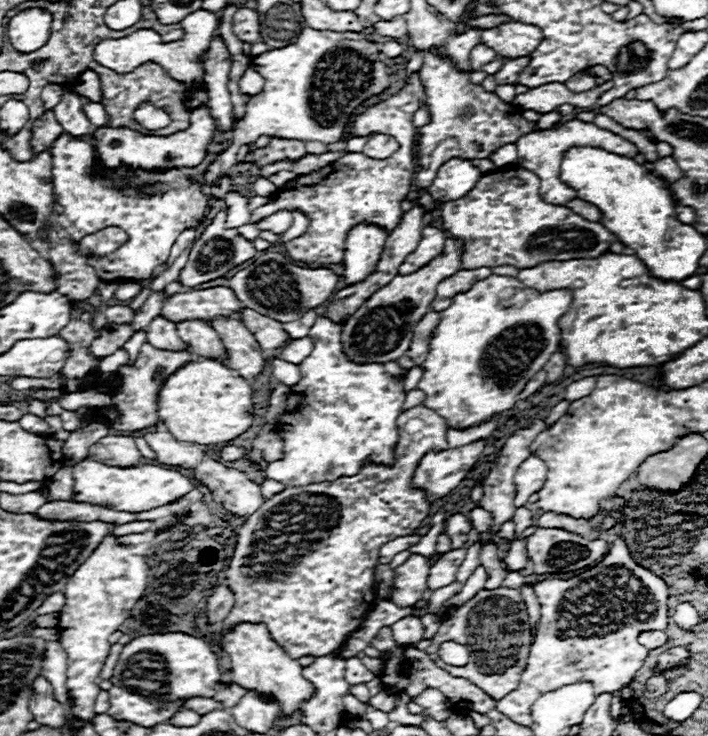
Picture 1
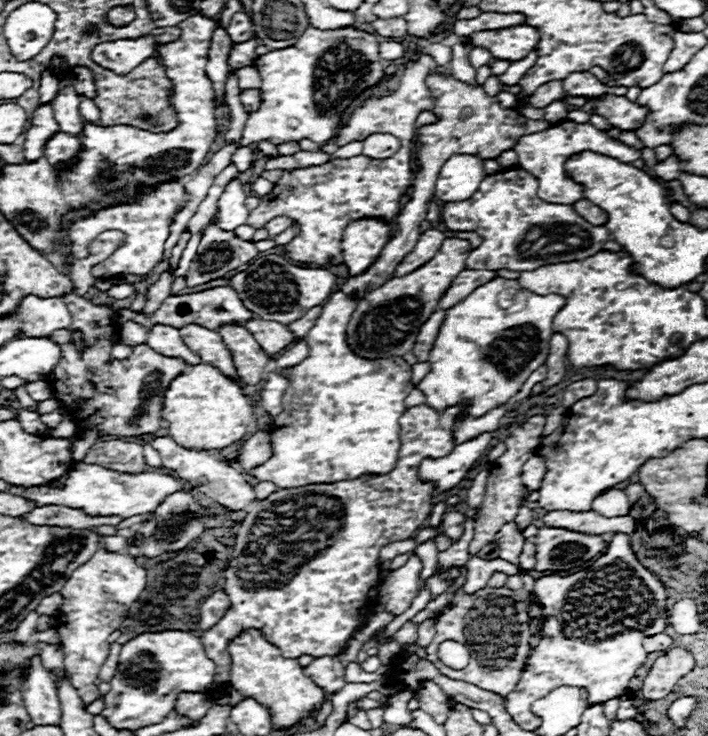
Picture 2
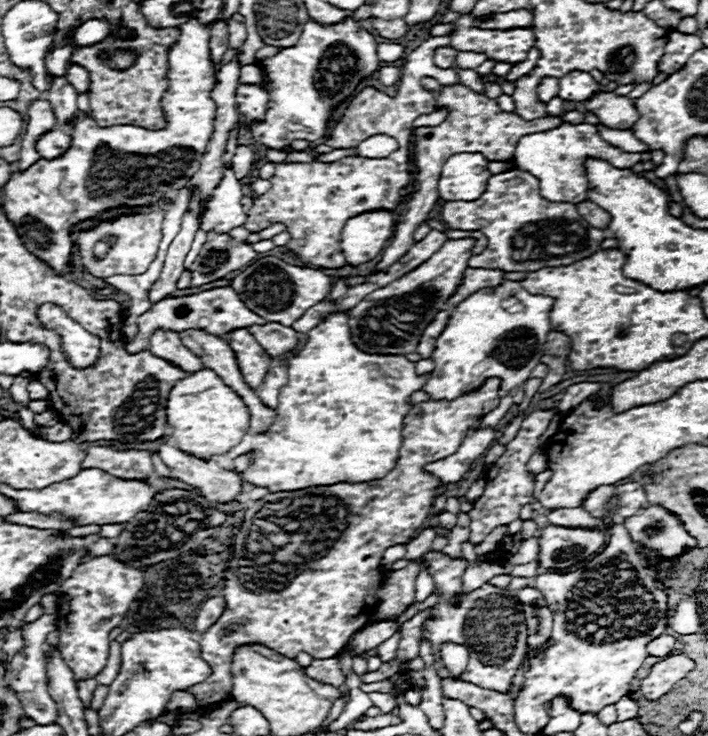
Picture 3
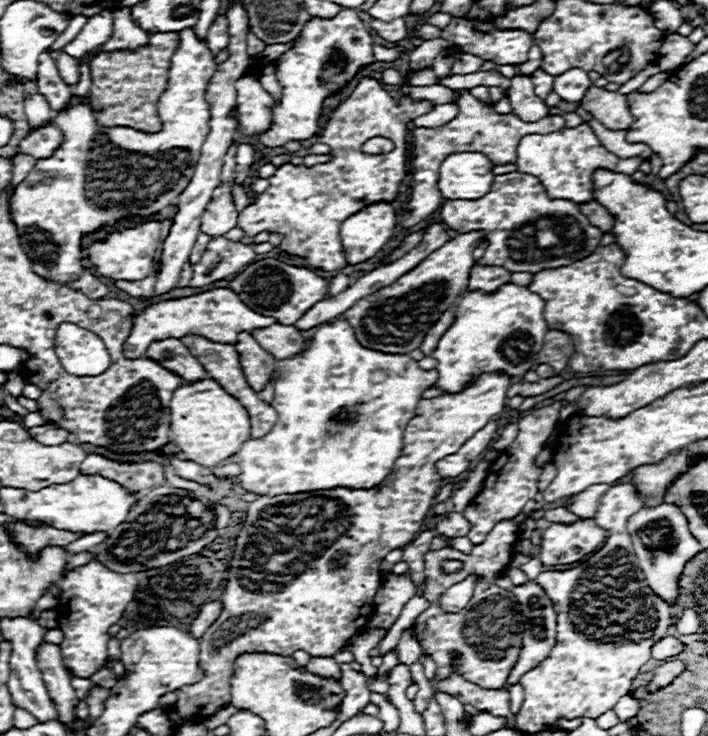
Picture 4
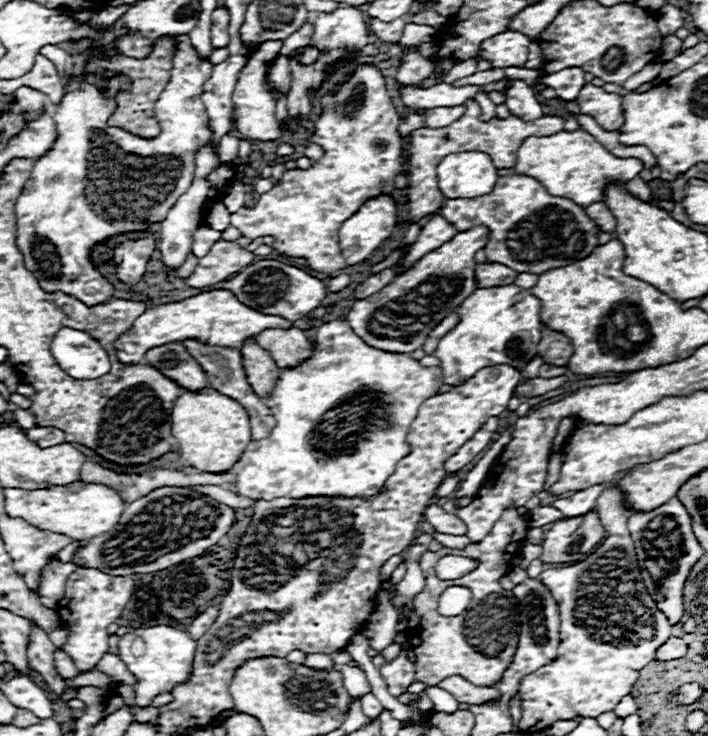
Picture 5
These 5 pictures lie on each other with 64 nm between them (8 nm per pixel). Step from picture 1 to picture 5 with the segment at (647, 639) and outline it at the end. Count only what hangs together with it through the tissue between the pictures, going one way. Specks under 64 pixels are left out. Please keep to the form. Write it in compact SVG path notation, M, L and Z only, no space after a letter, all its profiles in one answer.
M670 638L670 640L658 650L656 660L662 660L662 662L666 662L666 660L678 660L678 658L686 656L686 652L688 652L688 646L686 646L686 642L684 642L682 638Z

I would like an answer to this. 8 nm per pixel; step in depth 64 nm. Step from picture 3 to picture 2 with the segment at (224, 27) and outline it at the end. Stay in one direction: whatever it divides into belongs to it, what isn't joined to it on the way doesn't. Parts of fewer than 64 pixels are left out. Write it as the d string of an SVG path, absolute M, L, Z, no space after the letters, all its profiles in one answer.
M218 26L212 34L212 42L210 42L210 52L208 52L208 74L210 74L210 80L214 82L214 92L216 92L216 98L222 98L224 96L224 82L226 82L226 72L228 72L228 64L226 64L226 58L228 58L228 52L232 48L232 42L230 42L230 36L228 32Z

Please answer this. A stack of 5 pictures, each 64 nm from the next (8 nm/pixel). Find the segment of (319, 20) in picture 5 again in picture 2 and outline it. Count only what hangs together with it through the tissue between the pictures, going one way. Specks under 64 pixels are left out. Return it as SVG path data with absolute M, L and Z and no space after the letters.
M308 26L298 42L284 50L272 50L254 60L262 78L262 110L248 114L240 146L268 140L274 146L308 138L328 142L340 126L340 114L358 98L362 90L384 78L378 56L378 42L372 34L346 26L320 30Z

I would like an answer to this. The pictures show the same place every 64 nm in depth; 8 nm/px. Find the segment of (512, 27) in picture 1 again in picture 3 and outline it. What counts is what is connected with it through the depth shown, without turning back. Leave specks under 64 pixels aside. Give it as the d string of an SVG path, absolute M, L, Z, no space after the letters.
M472 14L454 20L454 30L448 34L450 46L456 52L482 52L496 62L522 62L528 50L534 48L534 32L530 28L512 30L482 30L472 24Z

